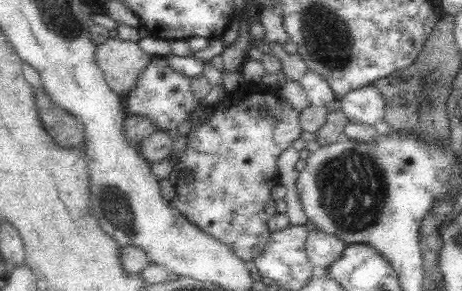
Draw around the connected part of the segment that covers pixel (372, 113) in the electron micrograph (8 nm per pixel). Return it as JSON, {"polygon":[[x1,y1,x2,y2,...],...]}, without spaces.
{"polygon":[[370,83,362,88,357,88,338,98,341,109,349,121,375,125,383,120,386,102,379,89]]}

